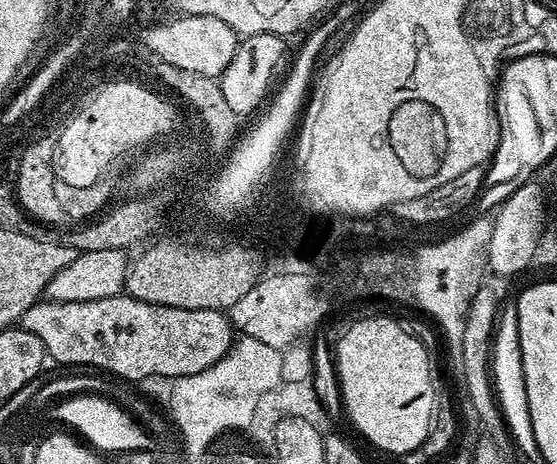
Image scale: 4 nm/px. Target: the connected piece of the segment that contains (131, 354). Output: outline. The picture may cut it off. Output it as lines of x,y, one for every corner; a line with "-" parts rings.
127,294
119,296
111,296
110,298
98,298
94,302
54,302
53,300
45,299
43,302
38,302
34,306
30,306
26,310
22,326
30,334
38,334
38,338
42,338
42,346
45,353
49,357
52,356
60,364
80,364
76,366
87,366
92,370
99,370
101,373
111,374
113,376
121,376
124,380
135,380
141,382
151,375
158,376
186,376
196,375
200,371
206,370
208,367
214,366
224,355
232,349
234,343
234,327
227,315
219,308
211,308
210,310
186,310
185,308
171,308
165,304
151,304
150,302
142,302
136,300

